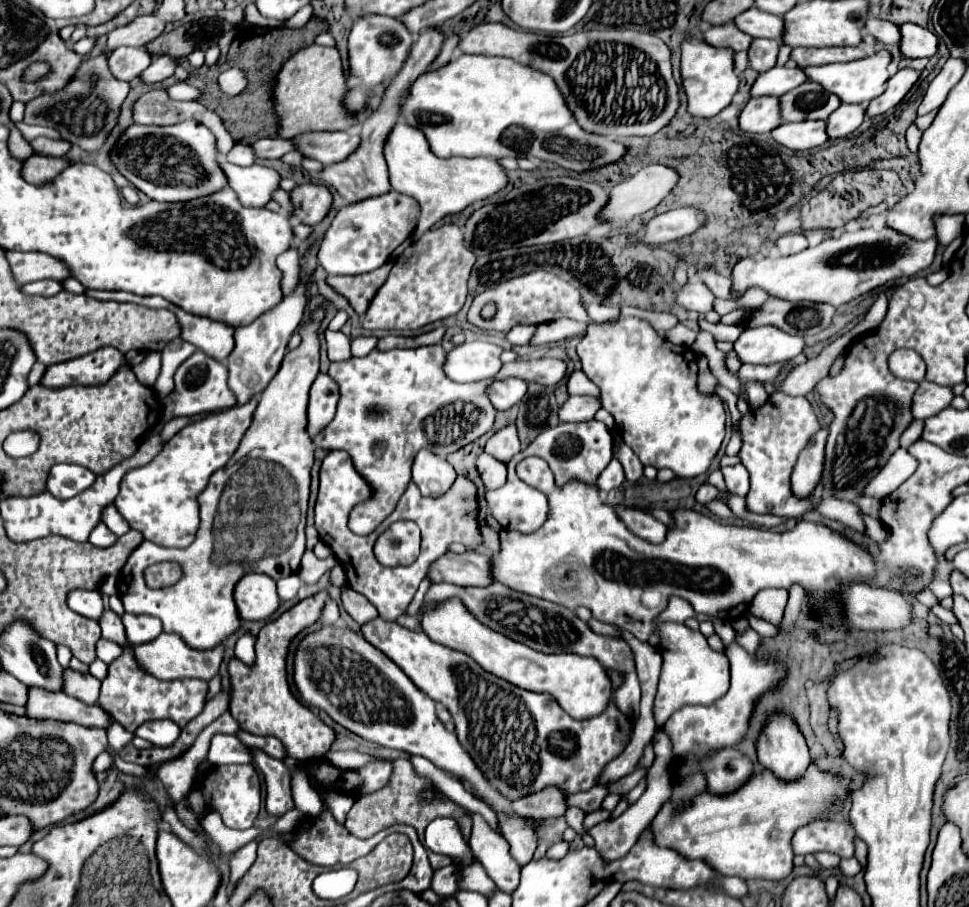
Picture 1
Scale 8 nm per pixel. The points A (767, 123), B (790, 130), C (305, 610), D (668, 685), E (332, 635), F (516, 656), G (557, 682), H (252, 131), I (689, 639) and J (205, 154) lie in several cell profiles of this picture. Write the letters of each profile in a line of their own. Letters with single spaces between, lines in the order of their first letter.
A
B
C
D I
E
F G
H
J

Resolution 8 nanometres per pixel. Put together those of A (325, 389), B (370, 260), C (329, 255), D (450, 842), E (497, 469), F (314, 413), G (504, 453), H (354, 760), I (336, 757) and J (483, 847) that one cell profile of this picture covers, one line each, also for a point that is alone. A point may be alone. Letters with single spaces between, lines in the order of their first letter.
A F
B C
D
E
G
H I
J

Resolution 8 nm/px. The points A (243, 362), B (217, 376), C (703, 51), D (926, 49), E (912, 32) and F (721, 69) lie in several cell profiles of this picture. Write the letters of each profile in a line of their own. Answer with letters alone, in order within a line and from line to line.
A
B
C F
D E

